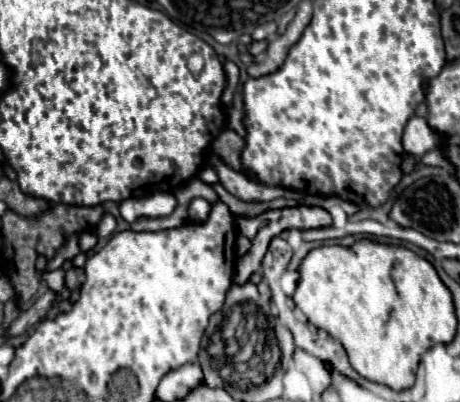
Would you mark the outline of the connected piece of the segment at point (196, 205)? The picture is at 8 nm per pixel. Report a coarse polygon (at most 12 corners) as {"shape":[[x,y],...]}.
{"shape":[[199,197],[193,199],[189,217],[197,222],[207,220],[211,204]]}

